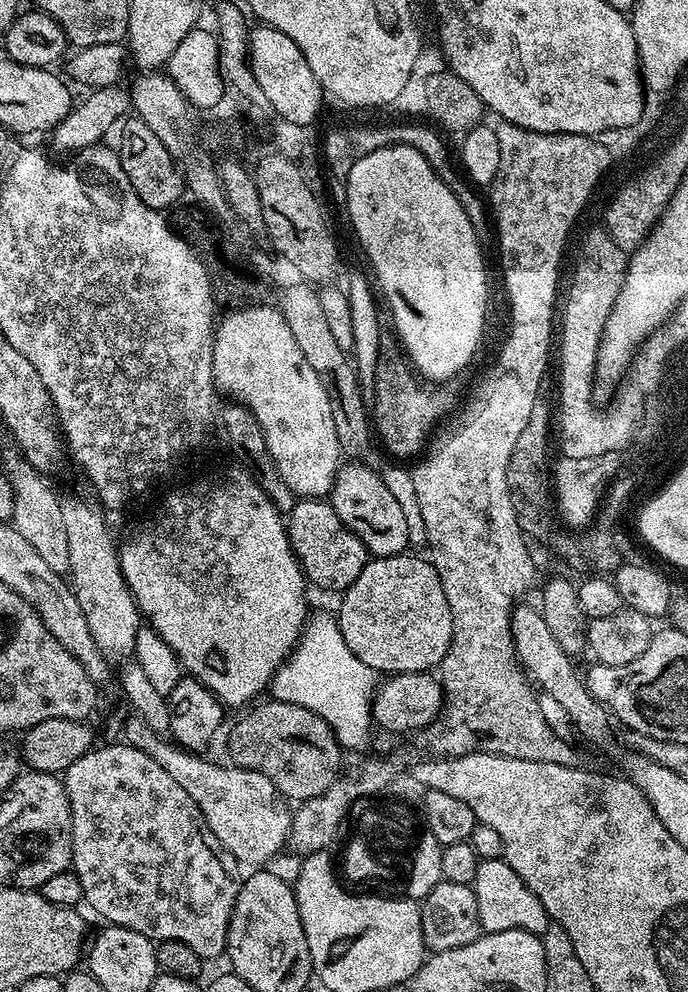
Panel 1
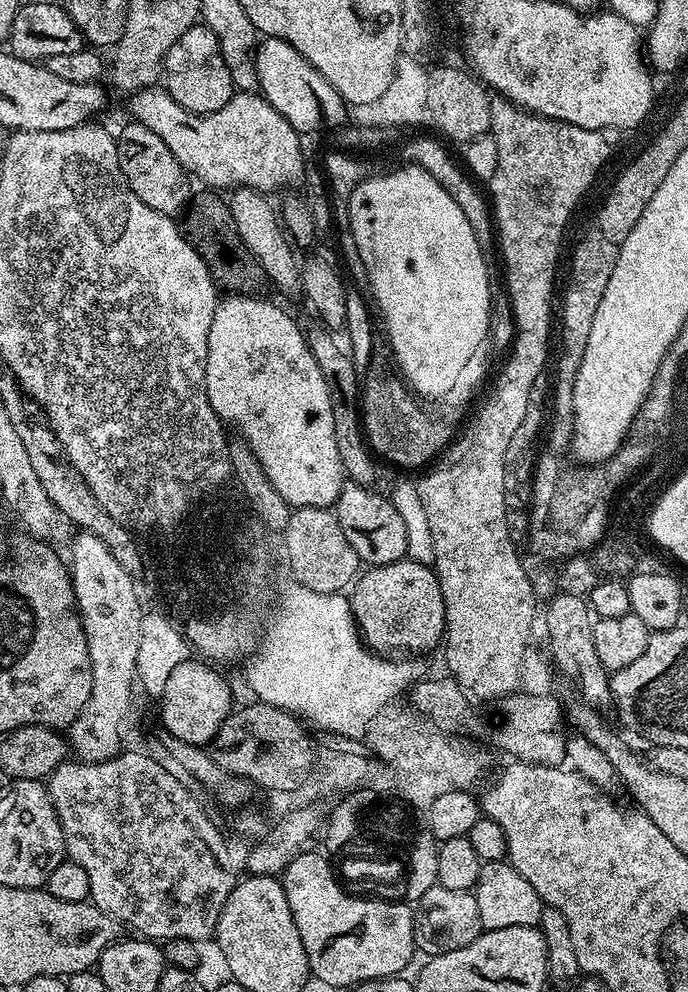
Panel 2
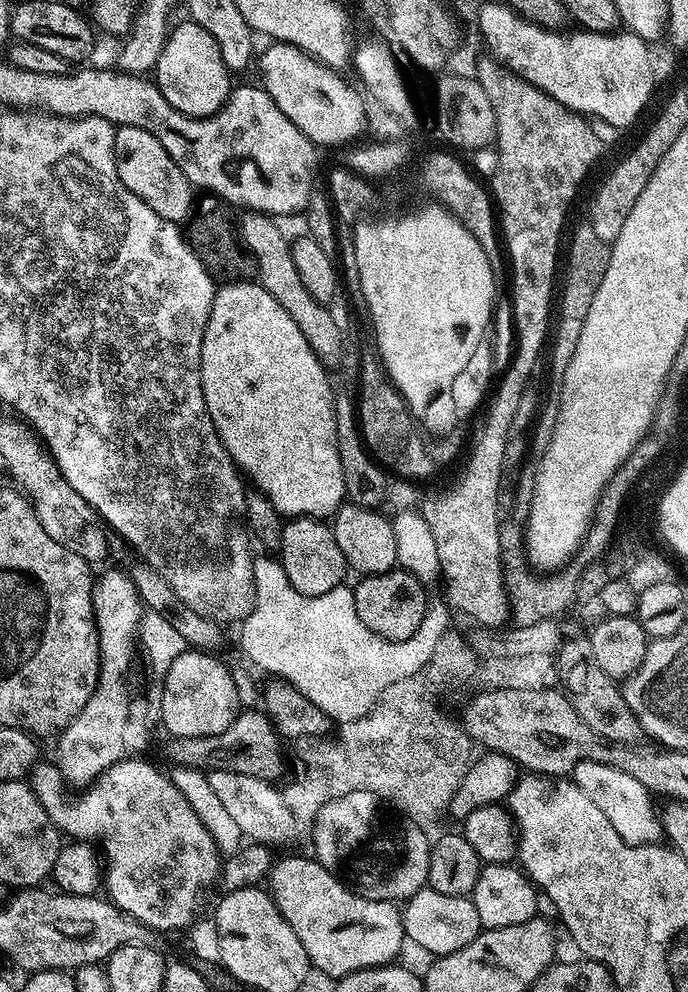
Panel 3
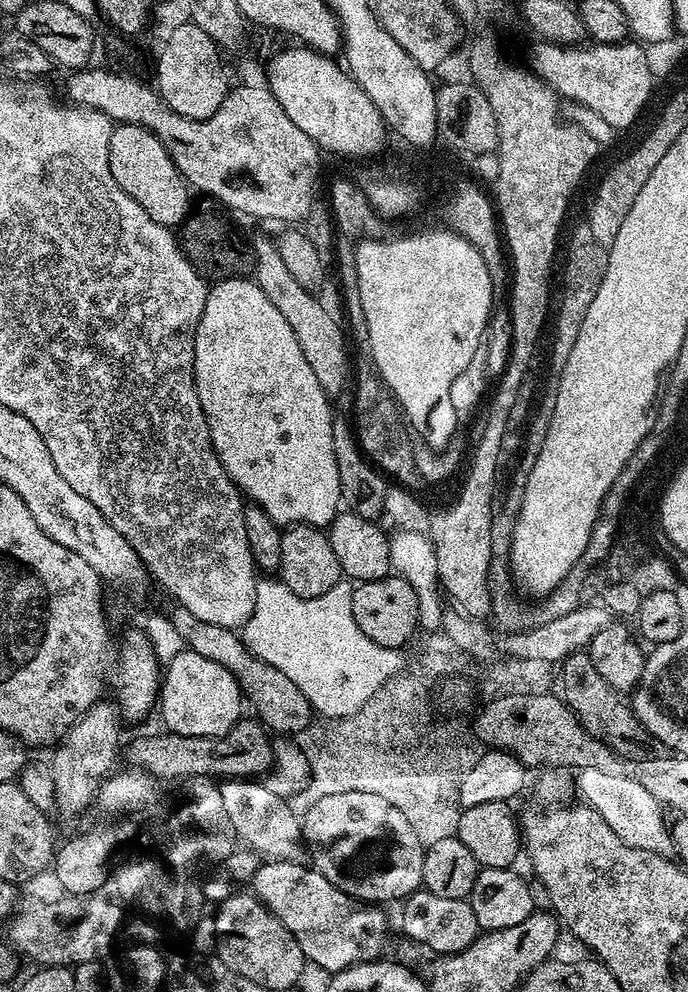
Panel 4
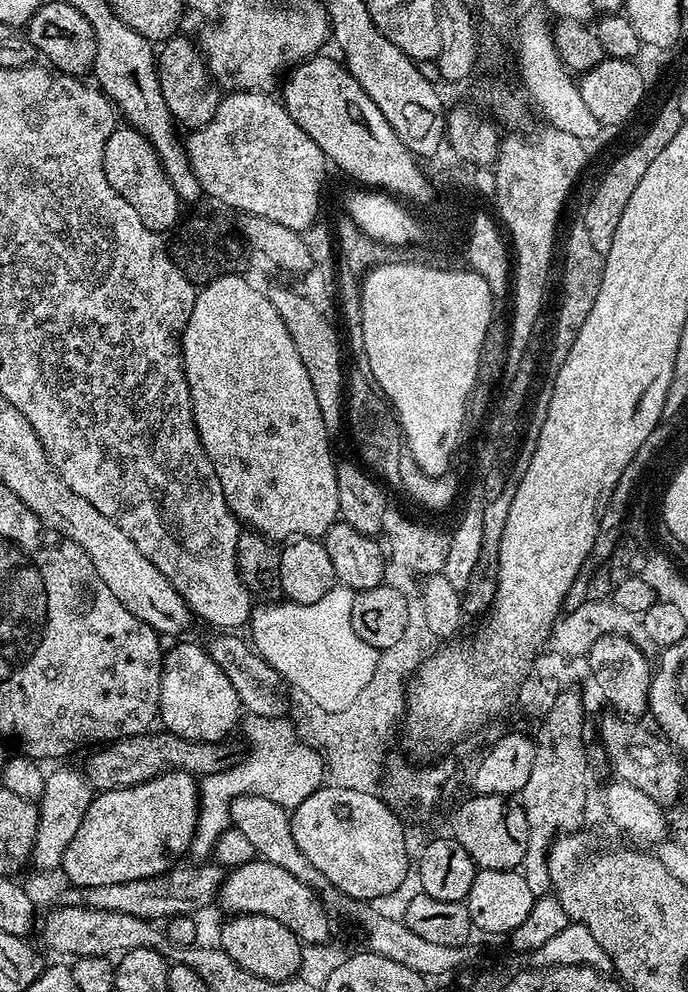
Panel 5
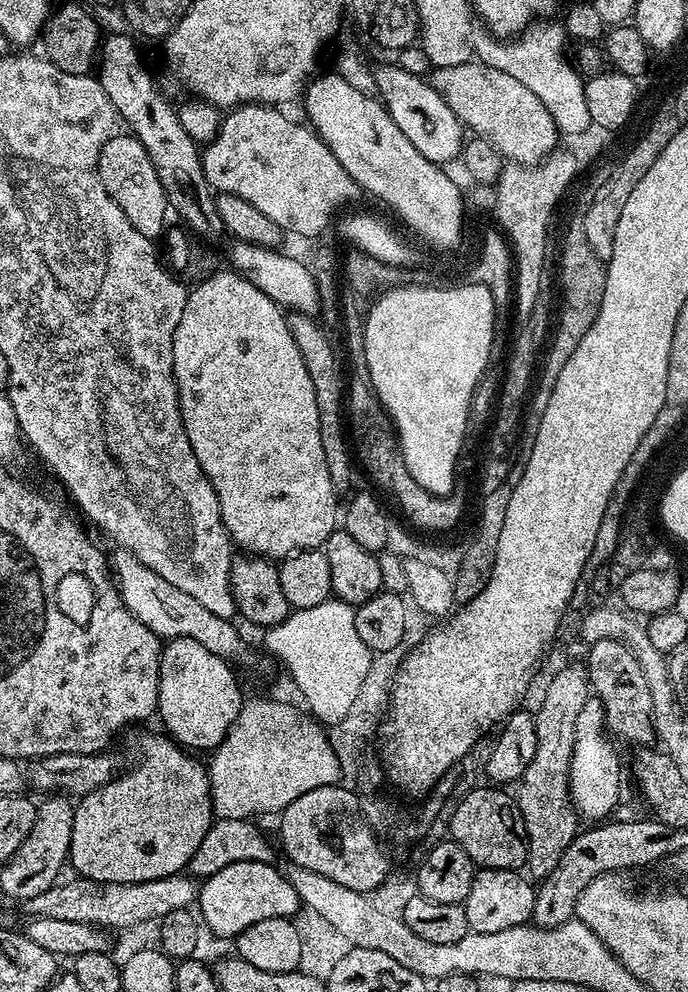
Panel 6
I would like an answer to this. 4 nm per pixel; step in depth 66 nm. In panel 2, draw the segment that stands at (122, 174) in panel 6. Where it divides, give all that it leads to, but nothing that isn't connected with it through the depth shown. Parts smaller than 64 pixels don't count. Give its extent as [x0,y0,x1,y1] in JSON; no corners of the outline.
[116,122,190,217]

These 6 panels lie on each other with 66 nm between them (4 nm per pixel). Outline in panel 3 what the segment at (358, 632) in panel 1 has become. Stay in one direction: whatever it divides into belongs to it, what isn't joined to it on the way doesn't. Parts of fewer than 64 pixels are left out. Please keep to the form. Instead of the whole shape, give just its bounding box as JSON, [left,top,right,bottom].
[354,570,429,642]

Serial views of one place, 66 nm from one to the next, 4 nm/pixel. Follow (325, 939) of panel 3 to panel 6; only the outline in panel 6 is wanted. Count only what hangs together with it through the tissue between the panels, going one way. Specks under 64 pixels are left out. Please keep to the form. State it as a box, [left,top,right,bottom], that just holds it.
[198,861,302,938]

